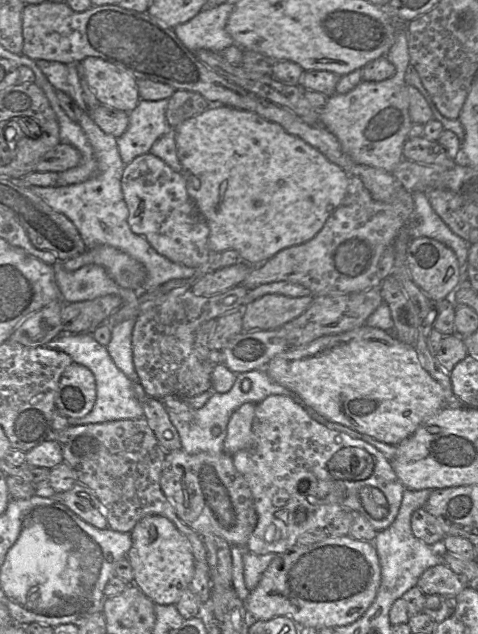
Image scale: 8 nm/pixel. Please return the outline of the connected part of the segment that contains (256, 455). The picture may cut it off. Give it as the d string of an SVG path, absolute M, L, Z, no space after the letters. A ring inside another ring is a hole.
M270 395L256 404L252 431L252 446L232 456L234 467L244 477L252 492L258 517L244 550L258 555L282 554L296 545L300 535L314 529L326 529L343 511L361 514L377 532L387 529L395 521L406 488L396 475L391 461L370 443L318 423L301 405L286 395ZM346 447L357 447L372 455L374 470L368 479L336 480L330 475L328 462L339 450Z

